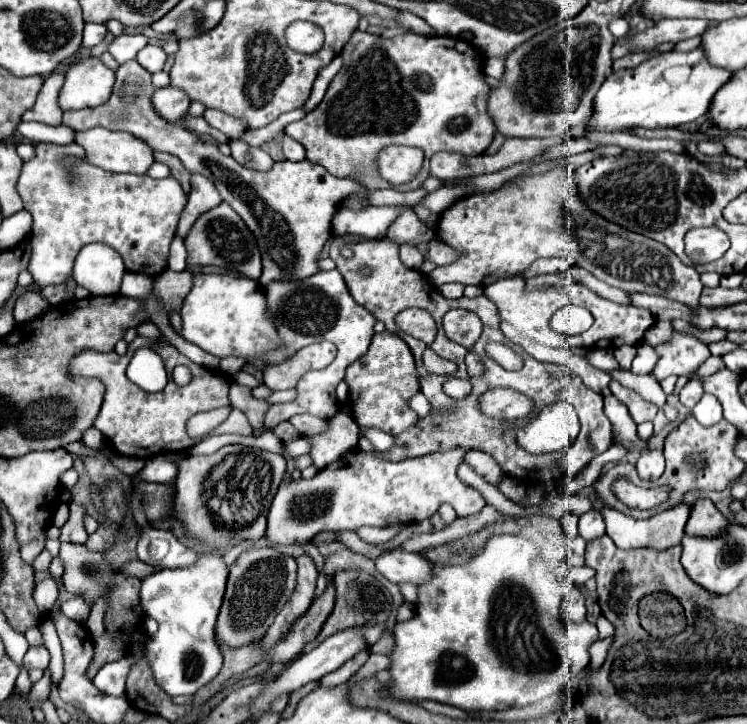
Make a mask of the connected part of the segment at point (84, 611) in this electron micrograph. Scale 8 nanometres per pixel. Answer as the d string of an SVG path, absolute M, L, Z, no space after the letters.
M72 597L68 601L64 601L60 605L62 613L70 619L74 619L76 623L84 623L88 619L90 607L82 597Z

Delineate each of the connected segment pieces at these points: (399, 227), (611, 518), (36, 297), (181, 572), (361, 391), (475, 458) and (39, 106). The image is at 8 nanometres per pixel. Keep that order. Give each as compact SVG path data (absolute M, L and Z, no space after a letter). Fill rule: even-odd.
M414 213L414 219L396 219L388 233L386 233L388 239L392 239L394 243L402 245L402 243L410 243L410 245L416 245L420 241L430 241L434 237L434 229L428 227L426 223L422 223L416 213Z
M678 505L674 509L666 509L662 513L652 515L650 519L642 519L642 521L640 519L634 519L630 515L624 515L620 511L606 509L606 507L602 507L600 513L602 513L604 523L606 523L606 535L610 535L610 539L614 541L614 545L618 549L640 549L640 547L648 547L648 549L664 551L664 549L670 549L674 545L680 545L680 541L684 537L686 521L690 517L690 509L692 509L692 505Z
M26 291L24 295L20 295L16 299L14 319L16 319L16 323L30 321L30 319L38 317L46 307L48 307L48 301L42 297L40 291Z
M202 553L198 563L186 569L162 569L142 579L140 605L148 617L158 621L158 633L146 639L136 653L124 655L120 661L106 663L94 677L94 685L107 695L126 694L126 677L134 661L144 659L156 683L168 695L194 695L206 681L212 681L222 667L222 653L214 641L214 625L224 597L228 569L220 553Z
M388 331L376 333L368 353L346 369L344 381L350 387L348 401L352 405L352 417L360 429L376 427L386 433L400 435L420 421L416 411L412 411L408 405L408 401L420 391L414 355L398 335Z
M468 451L466 457L464 457L464 461L466 461L484 481L488 481L488 483L492 483L492 485L496 485L496 483L500 483L500 481L504 479L502 467L496 463L494 457L490 457L490 455L484 453L484 451Z
M58 71L46 75L44 85L36 97L36 103L30 109L26 109L26 113L22 113L22 121L60 125L62 123L62 111L58 109L56 97L58 97L58 89L62 87L62 81L64 81L64 75Z

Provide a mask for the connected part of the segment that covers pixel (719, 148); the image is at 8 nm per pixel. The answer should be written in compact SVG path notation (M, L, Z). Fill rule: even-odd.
M702 141L698 144L698 149L708 156L723 156L727 154L725 147L719 141Z

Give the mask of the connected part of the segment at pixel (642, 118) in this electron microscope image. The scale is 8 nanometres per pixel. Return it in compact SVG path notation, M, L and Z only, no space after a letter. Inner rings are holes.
M694 49L690 53L662 53L634 69L610 73L594 95L592 115L586 129L622 133L636 127L666 129L696 121L706 113L710 97L714 97L718 87L722 87L730 75L730 71L710 65L702 49Z

